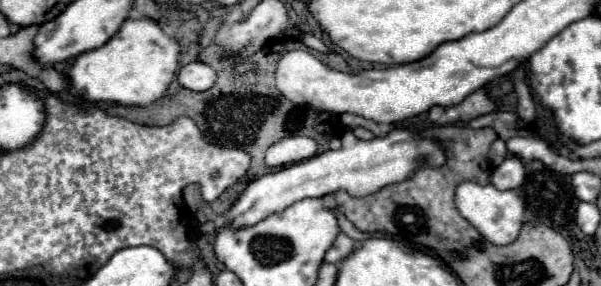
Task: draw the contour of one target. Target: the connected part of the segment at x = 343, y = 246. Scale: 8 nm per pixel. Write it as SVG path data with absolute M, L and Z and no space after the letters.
M341 233L341 235L335 239L333 247L327 251L325 261L327 261L327 263L341 263L343 259L347 259L347 257L355 251L355 247L357 247L357 243L355 243L353 239L349 239L345 233Z

